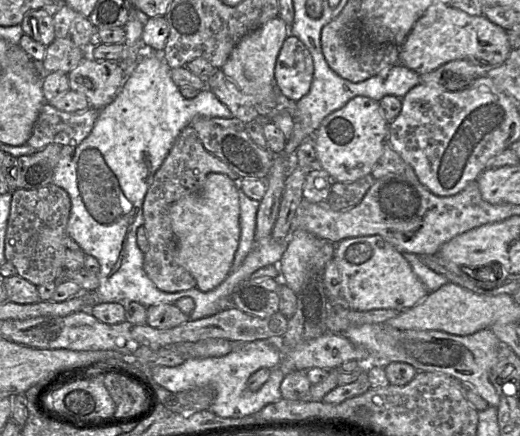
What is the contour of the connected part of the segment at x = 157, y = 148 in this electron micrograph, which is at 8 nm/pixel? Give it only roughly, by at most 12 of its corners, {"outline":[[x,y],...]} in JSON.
{"outline":[[146,50],[52,183],[67,234],[100,264],[95,305],[175,304],[137,230],[154,175],[195,117]]}

